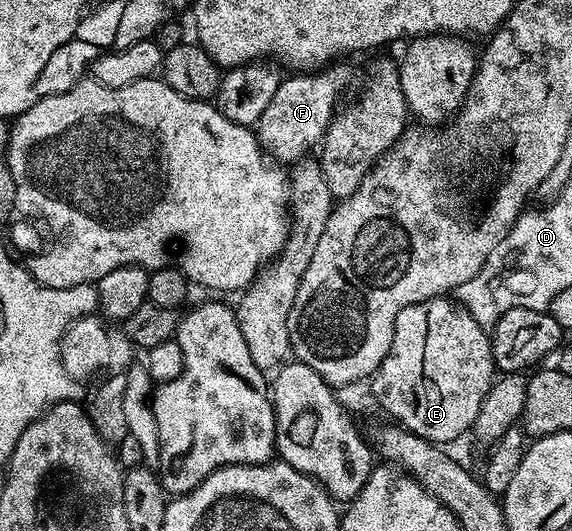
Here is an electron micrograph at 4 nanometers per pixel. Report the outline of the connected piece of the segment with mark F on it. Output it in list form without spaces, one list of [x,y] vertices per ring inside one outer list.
[[[328,66],[323,70],[304,70],[281,79],[270,106],[262,113],[262,118],[254,125],[260,146],[273,161],[297,161],[305,155],[307,148],[315,149],[324,139],[334,113],[337,111],[336,99],[344,88],[344,76],[335,72],[335,67]]]

